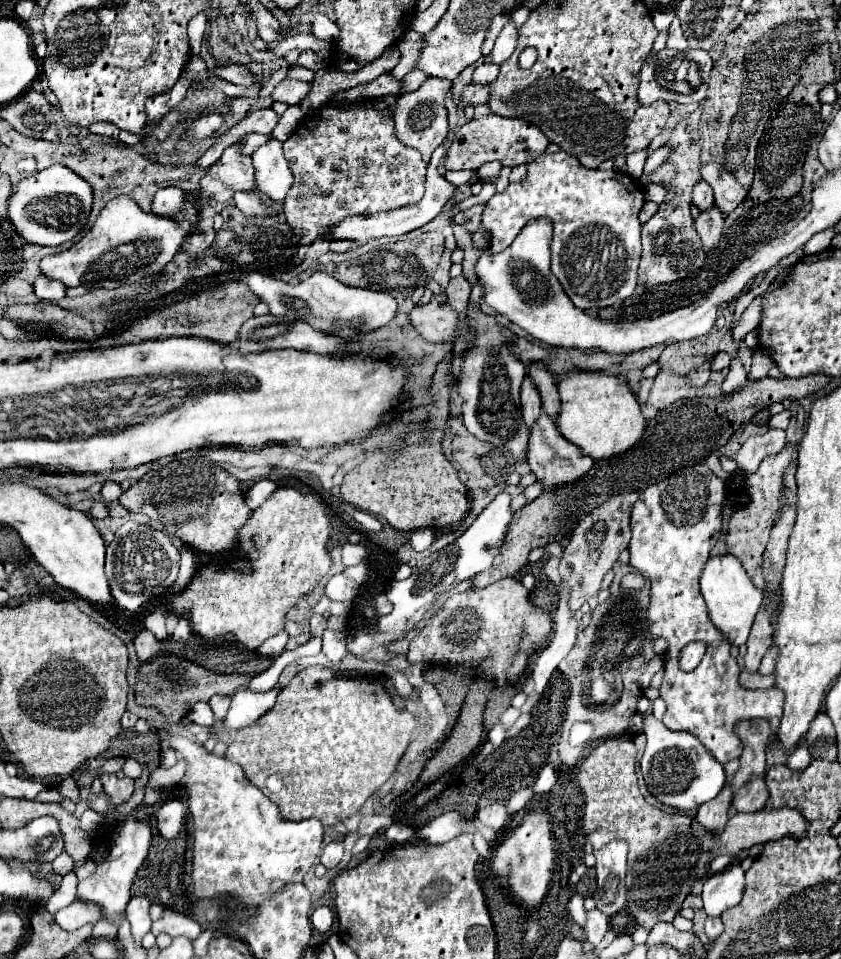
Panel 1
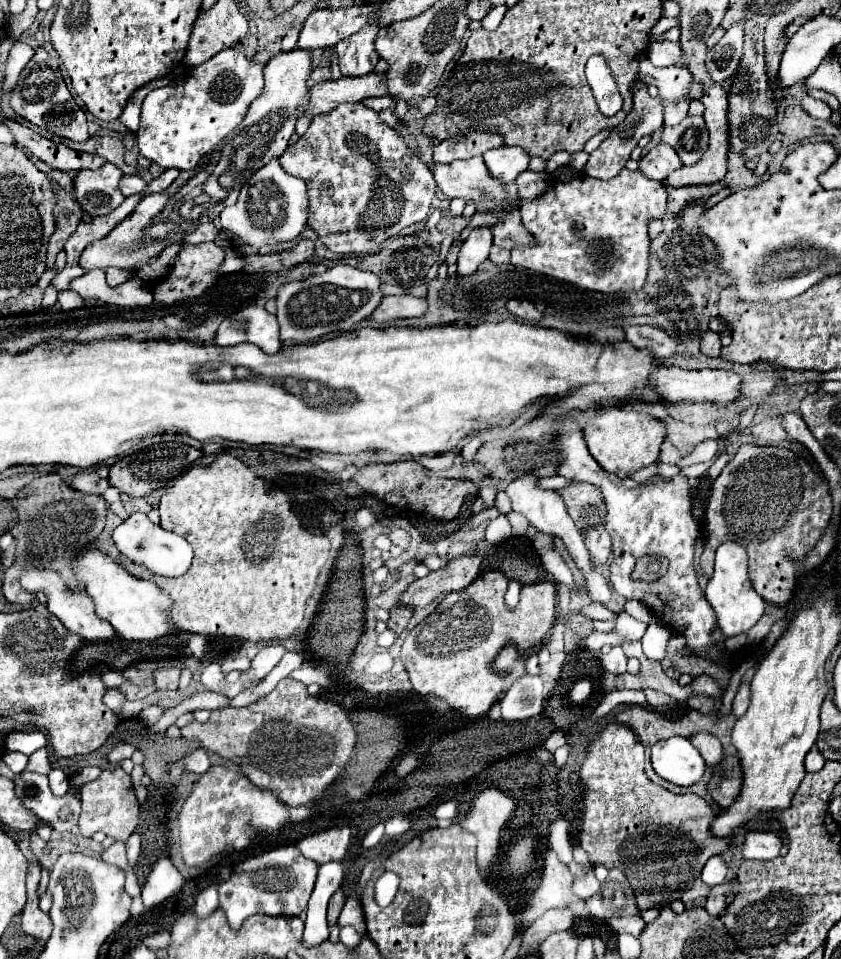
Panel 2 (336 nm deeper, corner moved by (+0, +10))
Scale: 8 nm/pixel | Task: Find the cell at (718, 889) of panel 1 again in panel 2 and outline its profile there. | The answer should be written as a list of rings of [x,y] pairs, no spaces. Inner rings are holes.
[[[748,832],[742,844],[742,856],[752,860],[774,860],[780,854],[782,840],[774,832]]]

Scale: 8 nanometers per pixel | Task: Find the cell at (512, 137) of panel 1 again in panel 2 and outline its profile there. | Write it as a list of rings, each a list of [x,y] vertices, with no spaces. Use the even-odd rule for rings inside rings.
[[[470,132],[462,138],[448,138],[434,148],[434,162],[436,164],[450,164],[454,160],[472,158],[474,154],[484,154],[490,148],[504,146],[502,136],[498,134],[478,134]]]

